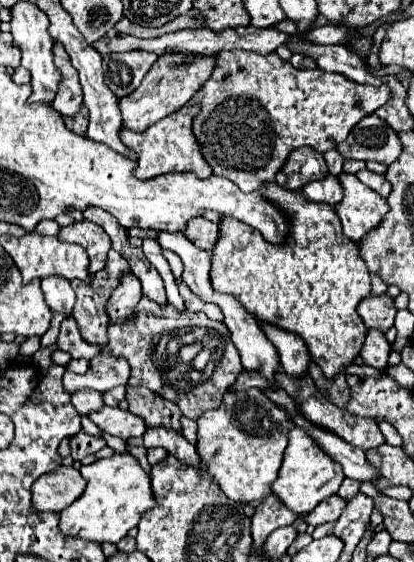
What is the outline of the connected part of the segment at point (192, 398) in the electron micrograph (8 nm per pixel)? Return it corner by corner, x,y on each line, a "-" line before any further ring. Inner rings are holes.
142,296
142,300
136,304
134,320
114,322
110,326
110,342
104,350
112,356
120,356
132,362
132,376
128,382
130,386
146,386
152,392
172,400
174,404
178,404
182,414
192,420
198,420
204,408
218,408
222,404
224,392
242,372
238,350
234,350
230,334
226,334
226,326
222,326
222,322
214,322
202,312
180,312
168,302
160,306
146,296
-
196,328
200,328
204,334
210,334
210,360
200,372
192,362
182,362
182,358
172,352
172,344
176,344
176,340
184,342
182,336

